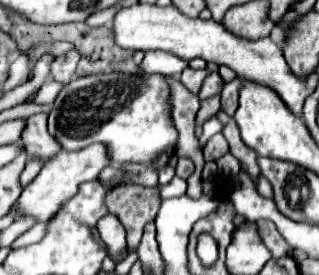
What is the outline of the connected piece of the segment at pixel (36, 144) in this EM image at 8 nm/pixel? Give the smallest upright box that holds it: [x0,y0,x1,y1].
[22,116,62,162]

